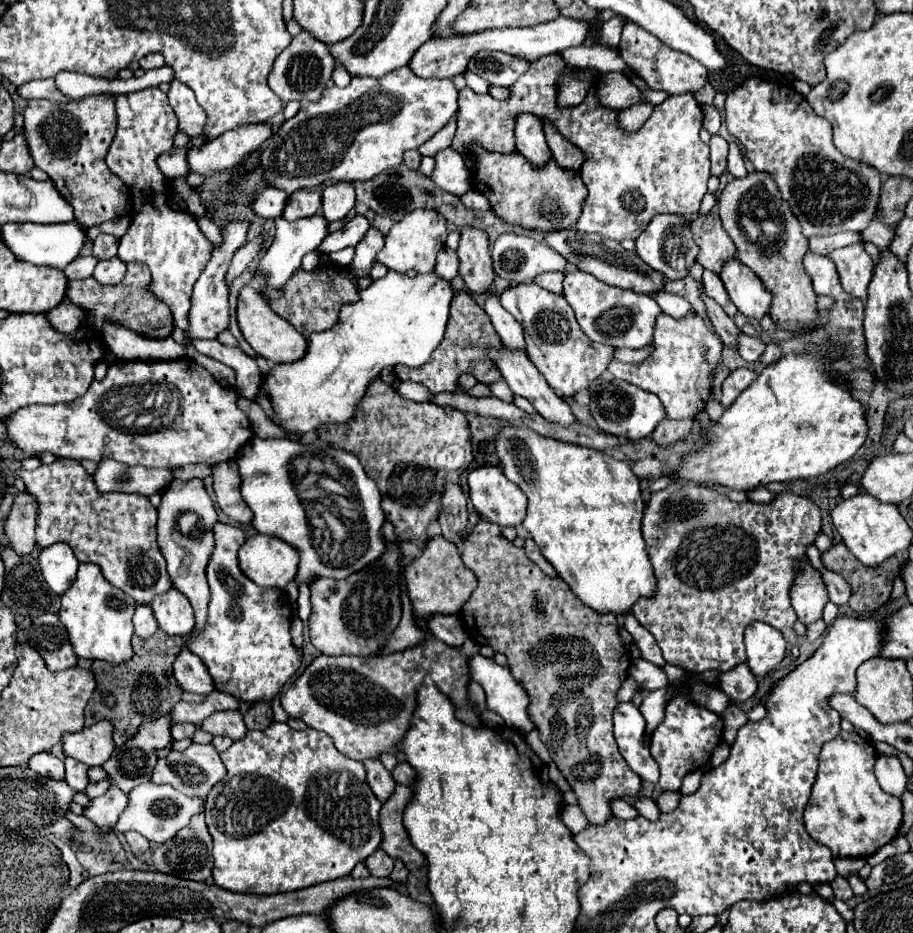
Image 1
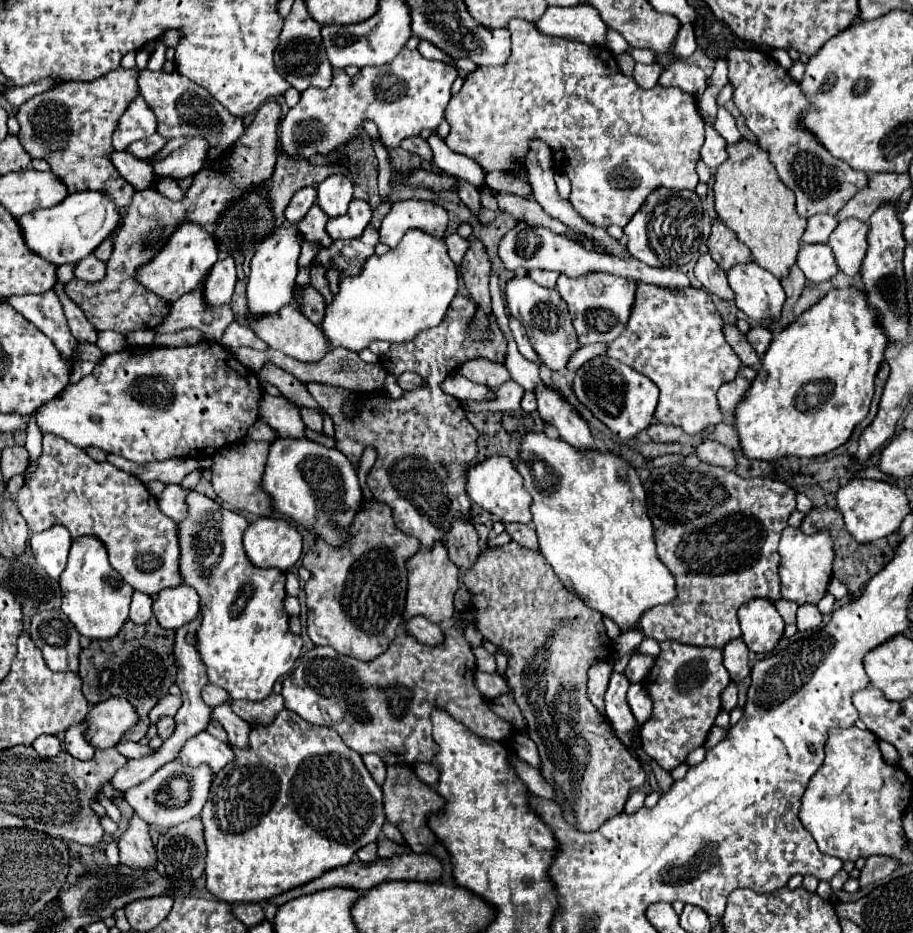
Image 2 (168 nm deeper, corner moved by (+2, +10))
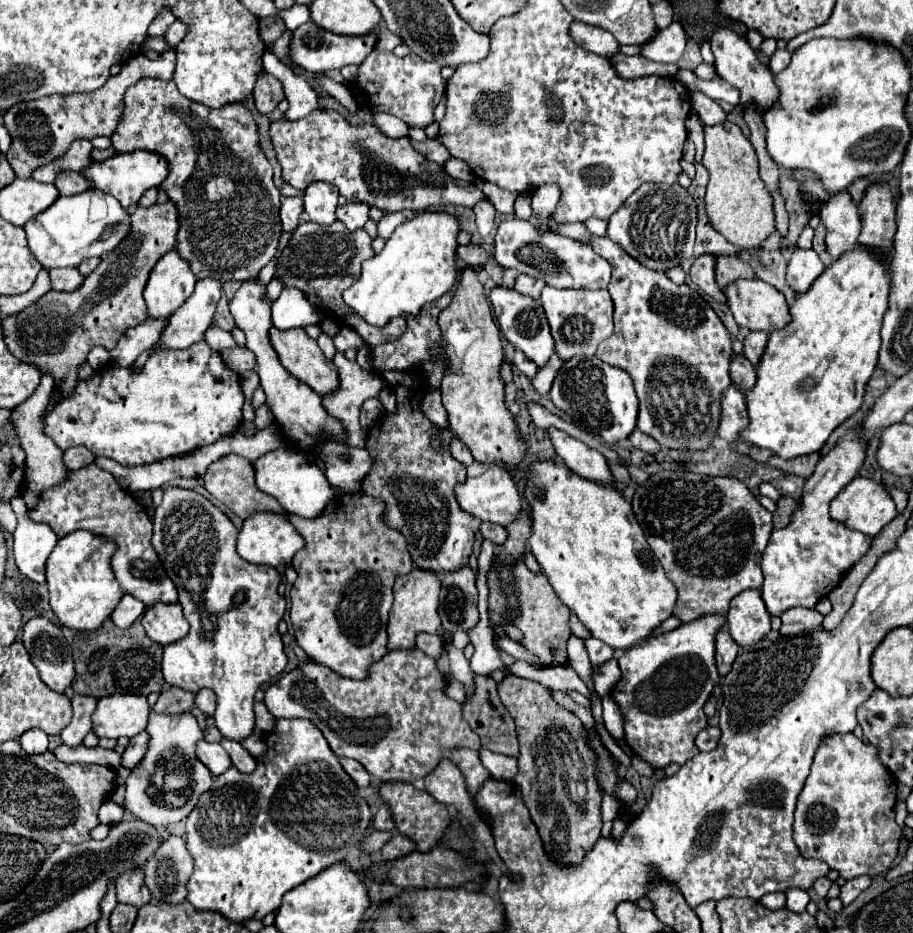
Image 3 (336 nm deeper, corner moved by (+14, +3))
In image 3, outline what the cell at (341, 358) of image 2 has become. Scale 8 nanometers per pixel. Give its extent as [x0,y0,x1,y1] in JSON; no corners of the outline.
[220,347,256,373]

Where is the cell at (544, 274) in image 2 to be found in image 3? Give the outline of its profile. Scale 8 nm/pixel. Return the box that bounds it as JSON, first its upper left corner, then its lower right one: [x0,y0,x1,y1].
[514,275,546,299]

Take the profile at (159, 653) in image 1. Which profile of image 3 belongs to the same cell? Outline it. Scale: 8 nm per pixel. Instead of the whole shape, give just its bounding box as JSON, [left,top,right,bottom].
[70,617,162,697]

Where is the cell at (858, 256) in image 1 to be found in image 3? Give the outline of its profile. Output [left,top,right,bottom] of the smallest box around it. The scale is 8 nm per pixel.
[820,191,860,259]

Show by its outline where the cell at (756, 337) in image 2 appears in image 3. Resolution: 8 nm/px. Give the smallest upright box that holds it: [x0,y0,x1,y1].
[744,331,768,367]

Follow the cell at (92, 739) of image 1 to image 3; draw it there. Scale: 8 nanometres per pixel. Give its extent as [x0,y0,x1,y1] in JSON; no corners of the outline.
[92,693,150,737]

